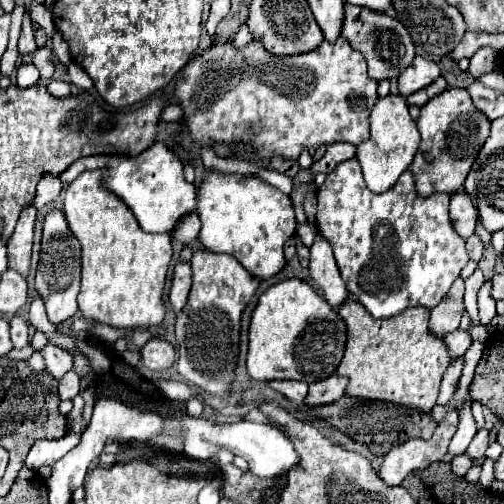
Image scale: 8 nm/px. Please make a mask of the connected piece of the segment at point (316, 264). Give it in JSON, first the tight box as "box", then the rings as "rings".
{"box":[309,235,349,307],"rings":[[[321,235],[315,237],[315,243],[311,247],[309,273],[311,273],[311,279],[315,281],[315,285],[323,291],[323,295],[331,307],[339,307],[341,303],[347,301],[349,291],[345,287],[345,281],[341,279],[331,245]]]}

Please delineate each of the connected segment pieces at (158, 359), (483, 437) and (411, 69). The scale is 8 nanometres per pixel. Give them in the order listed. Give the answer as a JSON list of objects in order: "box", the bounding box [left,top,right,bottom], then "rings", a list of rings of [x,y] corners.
[{"box":[141,339,176,371],"rings":[[[151,339],[143,349],[141,349],[143,365],[151,371],[163,371],[169,369],[176,360],[176,350],[171,343],[163,339]]]},{"box":[467,427,489,459],"rings":[[[481,427],[481,429],[475,433],[475,437],[473,437],[473,441],[471,441],[467,453],[469,453],[471,457],[475,457],[475,459],[485,457],[485,449],[487,449],[487,445],[489,445],[487,437],[489,437],[489,431],[487,431],[485,427]]]},{"box":[399,57,441,97],"rings":[[[415,57],[415,61],[399,75],[399,93],[409,97],[411,93],[431,85],[441,75],[441,69],[435,61],[427,57]]]}]

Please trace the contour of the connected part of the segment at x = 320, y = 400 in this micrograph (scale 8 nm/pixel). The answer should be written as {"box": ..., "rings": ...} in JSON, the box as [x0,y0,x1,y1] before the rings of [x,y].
{"box":[305,375,347,407],"rings":[[[331,375],[323,381],[311,383],[309,385],[309,395],[305,397],[305,405],[313,407],[313,405],[335,403],[337,399],[341,399],[345,395],[345,387],[347,387],[347,379],[339,377],[339,375]]]}

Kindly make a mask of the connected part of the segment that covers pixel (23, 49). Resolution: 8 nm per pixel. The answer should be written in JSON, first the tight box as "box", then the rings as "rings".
{"box":[19,13,37,55],"rings":[[[25,13],[23,29],[21,29],[21,37],[19,37],[19,53],[31,55],[35,49],[37,49],[37,45],[35,45],[35,35],[33,35],[33,19],[29,17],[29,13]]]}

